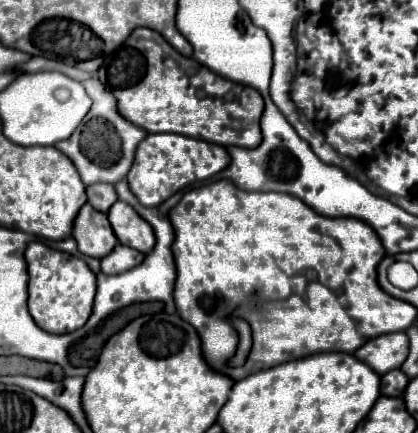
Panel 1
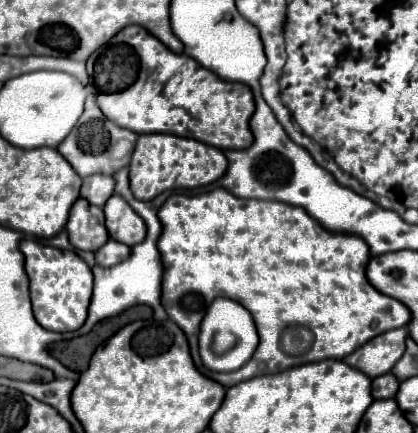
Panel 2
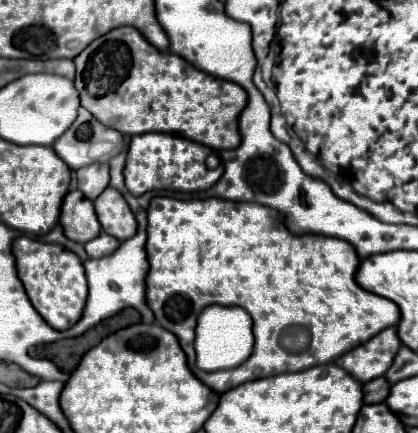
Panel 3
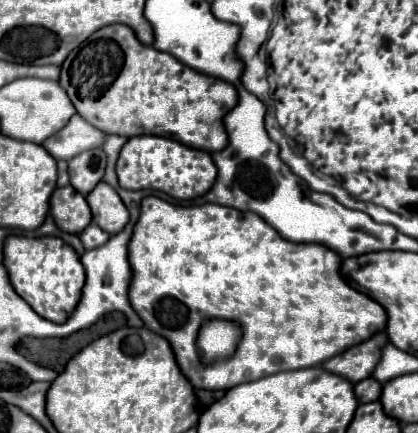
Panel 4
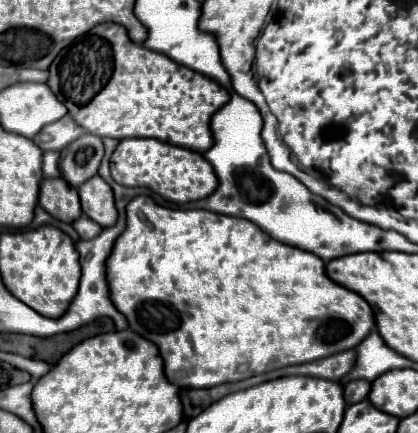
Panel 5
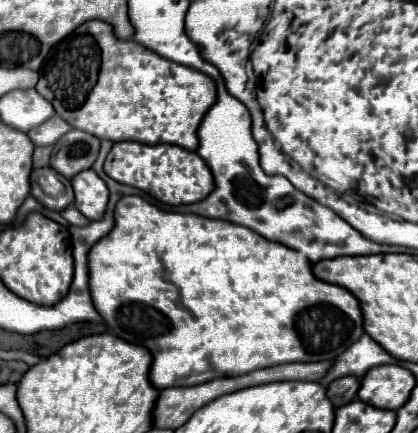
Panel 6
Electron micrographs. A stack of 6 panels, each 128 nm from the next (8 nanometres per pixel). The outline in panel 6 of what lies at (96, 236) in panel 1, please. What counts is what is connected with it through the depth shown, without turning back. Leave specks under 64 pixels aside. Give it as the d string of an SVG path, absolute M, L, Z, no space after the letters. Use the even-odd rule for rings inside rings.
M50 166L34 168L30 174L30 194L50 210L62 212L68 204L74 202L74 192L70 180L64 180Z

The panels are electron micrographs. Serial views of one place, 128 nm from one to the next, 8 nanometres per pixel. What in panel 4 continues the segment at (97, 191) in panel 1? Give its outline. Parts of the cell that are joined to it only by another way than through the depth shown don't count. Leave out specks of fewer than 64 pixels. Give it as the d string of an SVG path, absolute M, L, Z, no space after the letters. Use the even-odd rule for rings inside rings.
M102 148L80 152L80 156L74 156L72 160L68 160L70 184L80 194L86 196L102 180L104 168L106 168L106 154Z

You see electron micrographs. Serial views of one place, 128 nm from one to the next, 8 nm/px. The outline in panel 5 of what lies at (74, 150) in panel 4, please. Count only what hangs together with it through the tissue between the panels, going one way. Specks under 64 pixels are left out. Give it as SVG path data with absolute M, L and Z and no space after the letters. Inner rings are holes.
M64 116L56 120L56 124L48 124L48 128L42 128L32 140L42 150L62 150L82 134L84 134L84 128L80 128L72 120L72 116Z

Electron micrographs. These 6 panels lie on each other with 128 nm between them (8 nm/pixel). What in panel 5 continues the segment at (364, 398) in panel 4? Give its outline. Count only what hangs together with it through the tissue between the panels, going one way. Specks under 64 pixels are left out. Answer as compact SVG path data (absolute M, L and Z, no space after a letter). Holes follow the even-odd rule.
M350 380L342 386L342 390L344 390L346 404L356 404L356 402L362 402L368 396L370 382L368 380Z

